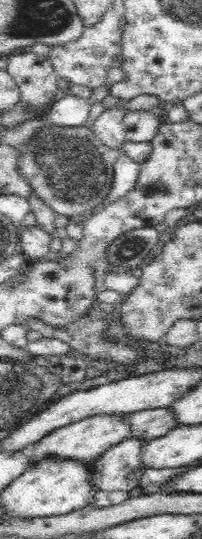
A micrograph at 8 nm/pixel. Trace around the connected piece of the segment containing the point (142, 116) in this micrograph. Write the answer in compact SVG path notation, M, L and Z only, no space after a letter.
M156 111L128 112L123 120L126 141L151 142L156 137L162 121Z

